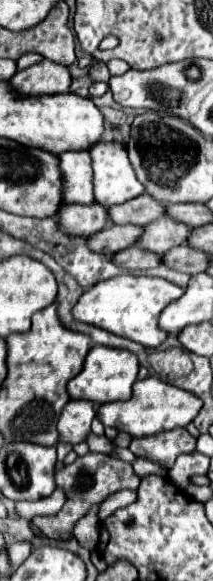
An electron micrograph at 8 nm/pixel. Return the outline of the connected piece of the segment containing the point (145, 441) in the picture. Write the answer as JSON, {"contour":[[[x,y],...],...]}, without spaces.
{"contour":[[[186,428],[168,430],[164,434],[152,434],[148,438],[132,438],[130,450],[138,458],[148,458],[172,468],[180,454],[188,454],[196,448],[196,438],[192,438]]]}

